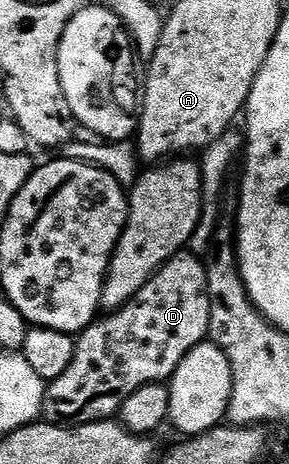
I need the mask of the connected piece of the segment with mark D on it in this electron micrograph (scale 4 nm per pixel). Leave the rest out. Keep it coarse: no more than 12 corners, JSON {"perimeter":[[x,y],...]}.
{"perimeter":[[182,251],[79,334],[44,420],[96,425],[208,338]]}

